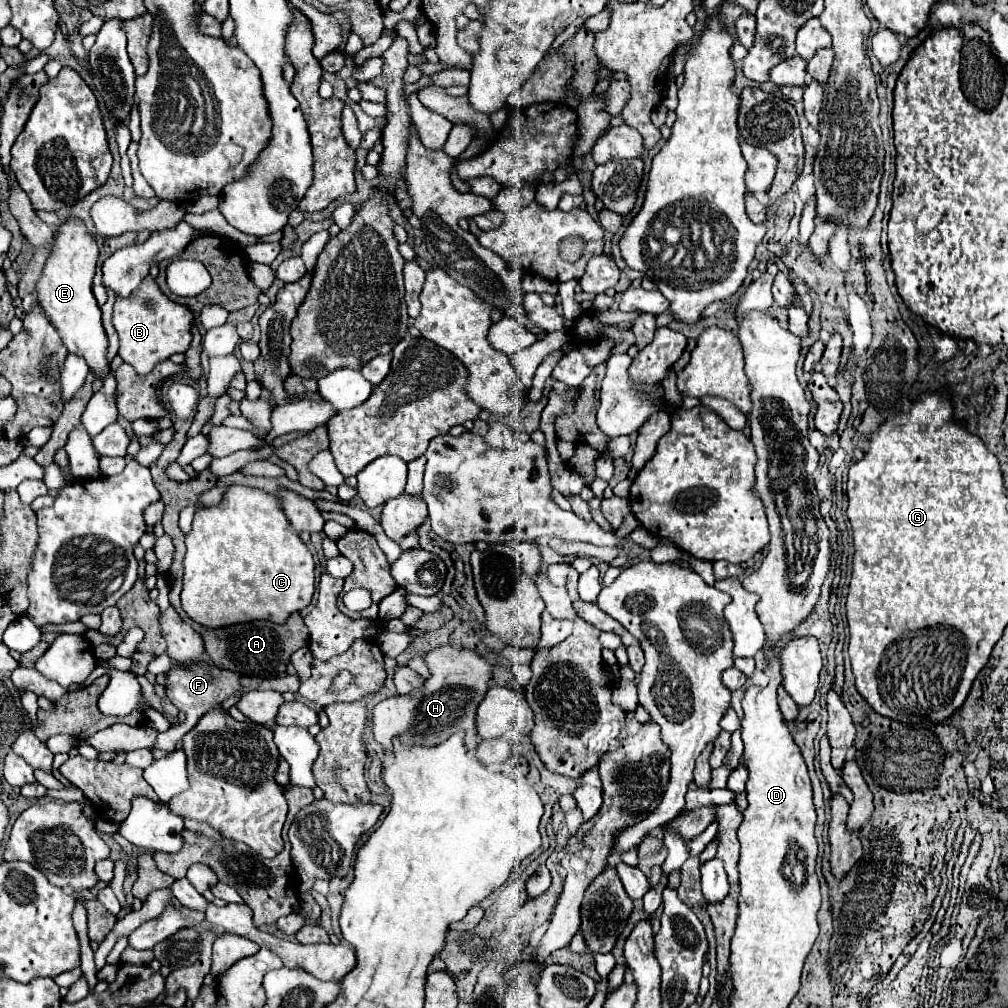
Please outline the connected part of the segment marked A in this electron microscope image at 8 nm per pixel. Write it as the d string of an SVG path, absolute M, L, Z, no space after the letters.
M299 612L291 614L291 618L285 624L249 622L219 630L207 630L207 628L195 628L195 630L203 636L205 652L215 666L233 670L241 676L255 676L255 678L273 678L285 674L291 654L307 646L307 638L309 638L309 630Z

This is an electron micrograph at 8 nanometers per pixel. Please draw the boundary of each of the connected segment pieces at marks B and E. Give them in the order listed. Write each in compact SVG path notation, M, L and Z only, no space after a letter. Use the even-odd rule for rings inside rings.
M147 276L129 298L117 298L113 306L113 326L119 334L119 356L131 364L139 374L149 374L155 364L167 360L173 354L185 352L191 344L191 324L193 314L189 308L169 300L157 286L157 282ZM145 300L153 300L153 308L145 306Z
M79 218L65 220L55 234L43 274L35 286L35 294L39 306L43 308L47 320L59 332L67 350L83 356L89 368L99 374L99 380L103 380L109 374L105 362L107 336L101 324L101 308L91 292L97 260L99 260L99 246L91 236L91 232L87 230L87 226L83 224L83 220Z

